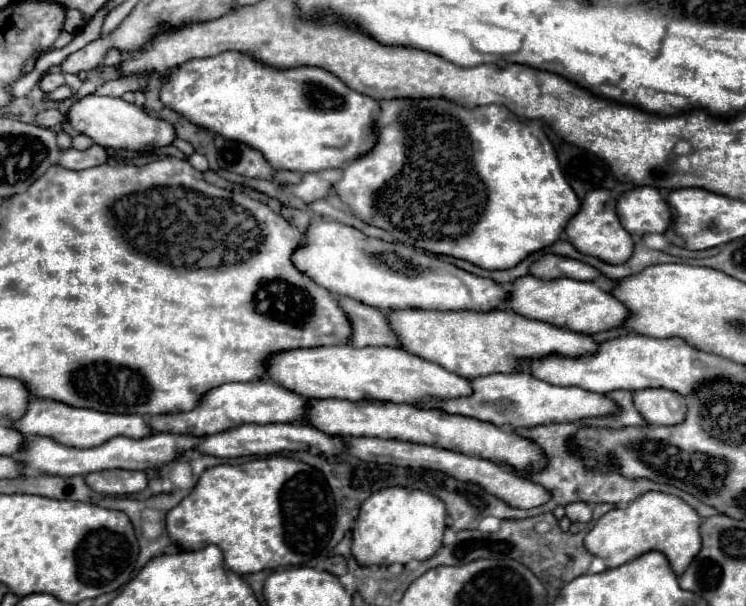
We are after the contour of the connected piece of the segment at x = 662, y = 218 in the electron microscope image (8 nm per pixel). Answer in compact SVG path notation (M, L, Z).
M636 187L624 193L618 199L618 217L634 239L646 233L664 233L672 223L668 203L656 187Z

